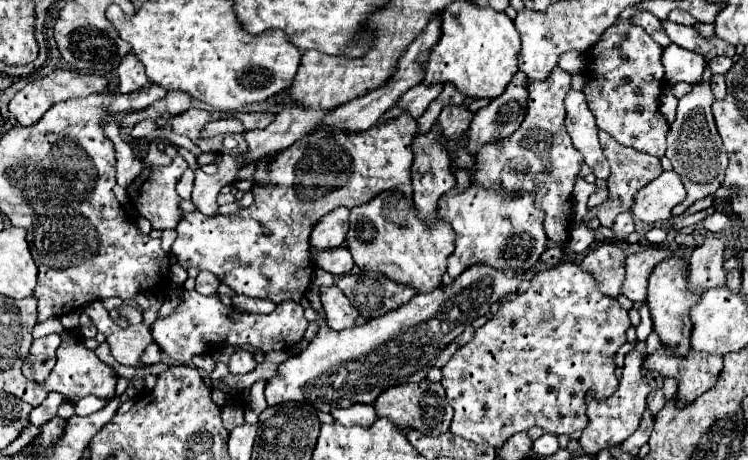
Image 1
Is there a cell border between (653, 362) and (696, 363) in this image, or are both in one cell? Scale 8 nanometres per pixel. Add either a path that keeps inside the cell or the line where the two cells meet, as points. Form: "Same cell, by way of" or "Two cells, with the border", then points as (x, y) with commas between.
Same cell, by way of (675, 361)

